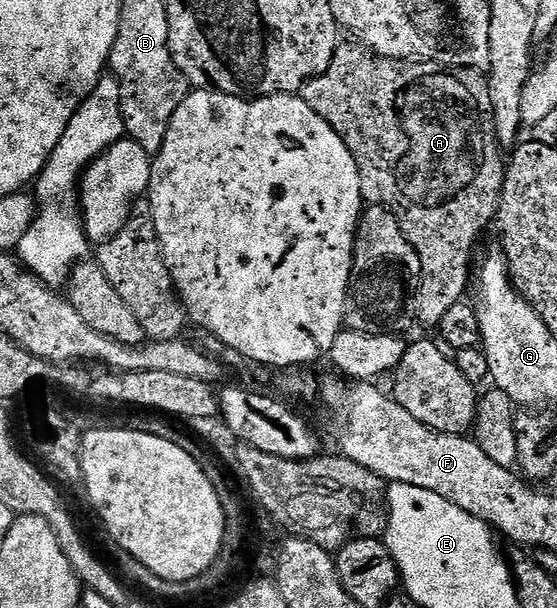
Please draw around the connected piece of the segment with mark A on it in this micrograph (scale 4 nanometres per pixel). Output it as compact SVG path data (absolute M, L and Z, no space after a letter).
M341 42L333 54L333 62L329 62L329 70L317 78L313 78L301 90L303 101L310 106L315 113L333 126L335 133L343 137L347 148L353 154L357 162L357 170L361 178L361 194L368 205L376 204L382 208L388 208L397 219L405 238L417 250L417 258L421 258L421 278L419 289L415 295L415 320L423 323L431 330L438 329L441 317L444 316L452 306L464 299L468 294L467 283L472 283L473 268L471 272L471 251L483 232L487 223L494 221L499 215L499 199L503 193L503 174L505 171L505 152L499 147L499 139L495 137L495 123L493 122L493 106L489 98L491 89L488 77L482 71L473 68L457 68L454 71L443 66L412 62L409 60L390 60L372 52L370 48L362 43L347 44Z

